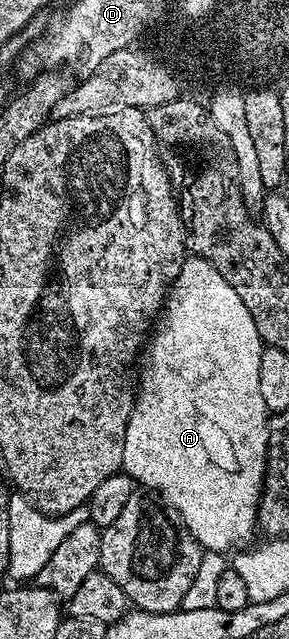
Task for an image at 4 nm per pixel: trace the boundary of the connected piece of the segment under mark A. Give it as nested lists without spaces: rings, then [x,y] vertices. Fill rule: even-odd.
[[[187,257],[176,276],[174,285],[168,291],[168,297],[156,319],[156,329],[145,347],[144,357],[140,362],[142,379],[139,377],[136,382],[134,411],[130,414],[124,436],[122,470],[129,478],[134,479],[139,487],[157,495],[177,515],[181,525],[185,526],[186,531],[198,541],[199,546],[213,548],[218,552],[234,552],[239,548],[249,547],[253,543],[250,541],[254,538],[254,530],[256,534],[258,499],[262,497],[262,483],[266,481],[266,450],[270,446],[268,411],[263,398],[260,397],[260,356],[263,349],[264,343],[260,332],[256,332],[252,312],[248,312],[240,296],[236,296],[236,288],[232,288],[232,284],[228,284],[228,280],[224,280],[224,276],[220,276],[220,272],[216,272],[214,266],[207,266],[203,258]]]

